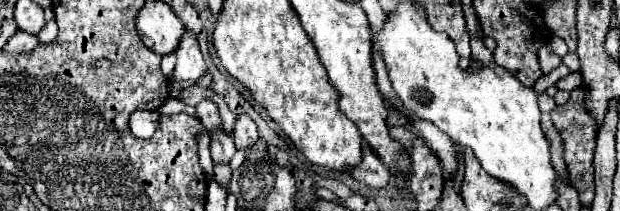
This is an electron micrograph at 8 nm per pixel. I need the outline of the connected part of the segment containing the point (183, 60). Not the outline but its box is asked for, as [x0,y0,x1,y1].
[173,31,207,83]

